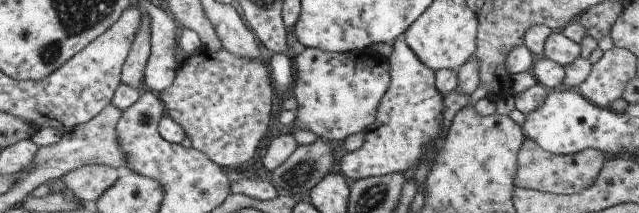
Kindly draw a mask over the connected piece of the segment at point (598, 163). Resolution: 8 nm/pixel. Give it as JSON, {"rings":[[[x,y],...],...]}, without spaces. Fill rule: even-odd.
{"rings":[[[523,139],[517,152],[516,173],[512,183],[514,188],[527,188],[542,193],[576,194],[592,185],[604,163],[604,155],[593,148],[570,155],[552,155],[540,149],[534,141]]]}

